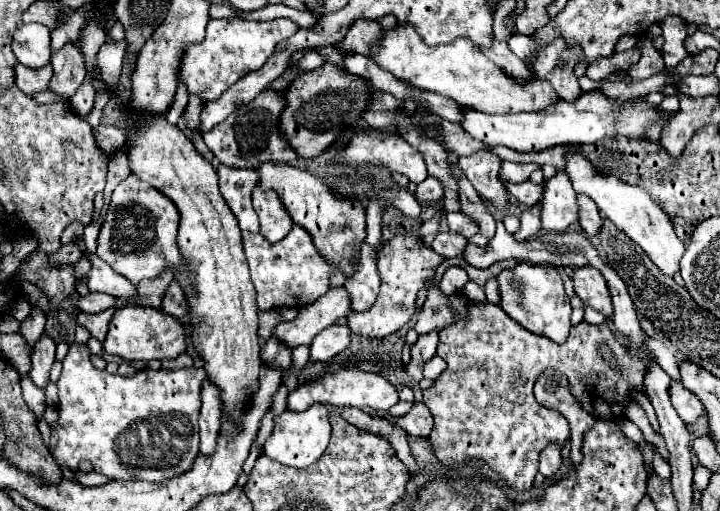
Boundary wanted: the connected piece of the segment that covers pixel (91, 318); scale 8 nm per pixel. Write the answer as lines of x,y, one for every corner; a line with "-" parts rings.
111,306
105,312
99,312
99,314
83,314
83,312
79,312
75,320
77,320
79,326
85,326
91,332
93,338
97,338
99,342
103,342
113,314
115,314
115,308

